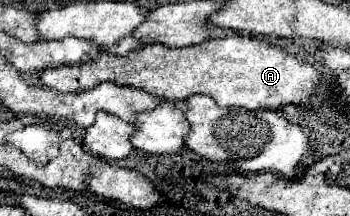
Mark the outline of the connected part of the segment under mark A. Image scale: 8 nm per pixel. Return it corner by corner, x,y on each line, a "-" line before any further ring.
234,35
234,37
224,37
224,39
208,39
202,45
192,45
192,47
182,47
182,49
172,49
166,45
158,43
146,43
136,51
130,51
124,57
114,57
108,53
100,53
96,61
80,63
80,65
62,65
54,69
44,69
38,75
40,85
50,87
60,93
74,93
74,91
88,91
104,81
112,81
116,85
124,87
134,87
142,89
150,95
156,95
166,101
174,99
186,99
188,95
196,93
206,93
210,95
220,107
282,107
282,105
298,105
298,103
308,103
314,99
314,89
318,87
322,73
306,59
298,59
296,55
290,55
274,45
254,41
244,35

